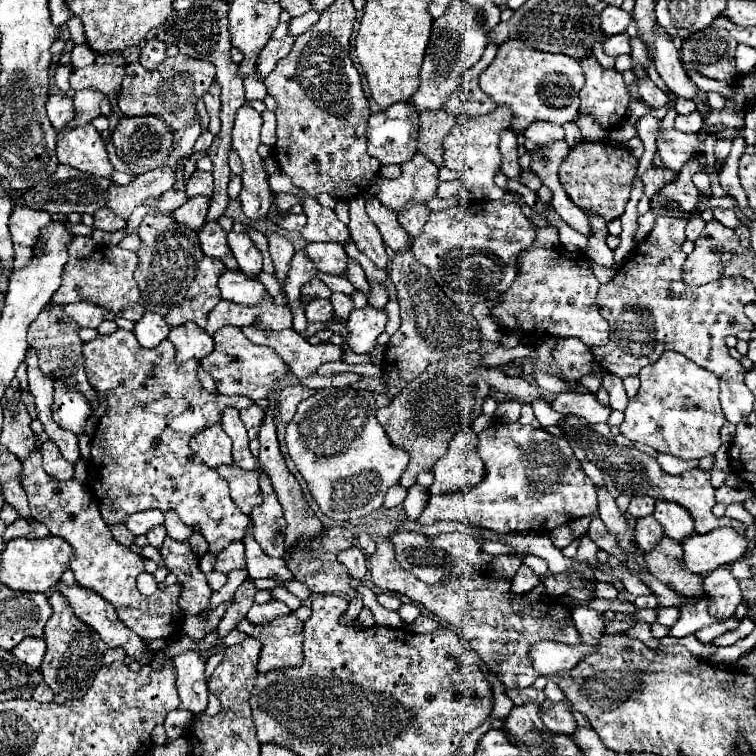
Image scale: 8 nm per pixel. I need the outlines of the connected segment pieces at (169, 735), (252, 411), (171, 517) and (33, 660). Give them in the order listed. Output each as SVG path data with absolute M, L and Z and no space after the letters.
M174 710L166 716L166 720L162 724L166 730L166 746L188 732L188 726L192 726L192 718L194 718L194 714L188 714L186 710Z
M252 404L250 408L242 410L240 412L240 420L244 422L246 430L248 430L248 438L254 440L258 438L258 430L260 430L260 424L262 424L262 418L264 418L264 410L256 404Z
M173 510L166 512L164 515L164 525L168 536L172 536L172 538L178 542L184 542L184 540L188 540L188 538L190 538L192 530L190 530L188 526L184 526L184 522L180 522L180 518Z
M24 638L16 648L12 648L12 654L18 660L30 664L32 668L40 668L44 652L46 652L44 638Z

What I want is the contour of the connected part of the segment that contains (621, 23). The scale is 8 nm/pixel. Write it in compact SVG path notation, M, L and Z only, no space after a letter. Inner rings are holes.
M606 6L600 14L600 28L604 30L606 36L612 36L612 34L622 34L630 22L632 14L630 12L624 12L622 8L616 8L616 6Z

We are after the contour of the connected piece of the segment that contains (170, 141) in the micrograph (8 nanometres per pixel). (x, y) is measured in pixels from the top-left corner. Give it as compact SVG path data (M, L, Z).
M136 116L136 118L120 118L116 130L112 132L112 144L116 146L116 154L120 160L124 160L136 174L144 174L152 168L164 166L168 154L172 152L174 146L174 132L172 128L164 122L164 118L156 116Z

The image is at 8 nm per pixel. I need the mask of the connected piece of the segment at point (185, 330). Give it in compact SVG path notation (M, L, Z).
M184 324L184 326L172 328L168 334L168 340L174 344L176 362L180 362L180 364L190 358L200 360L200 358L208 356L214 348L212 336L208 336L206 330L198 328L196 324Z

